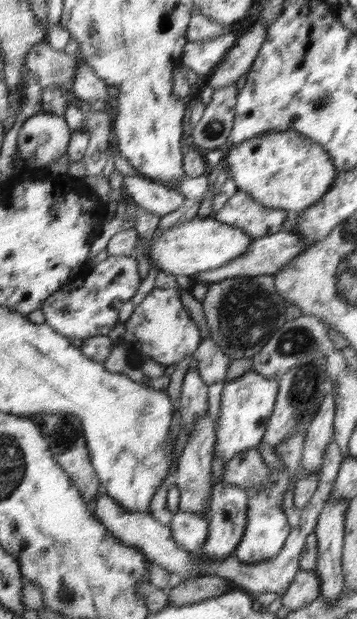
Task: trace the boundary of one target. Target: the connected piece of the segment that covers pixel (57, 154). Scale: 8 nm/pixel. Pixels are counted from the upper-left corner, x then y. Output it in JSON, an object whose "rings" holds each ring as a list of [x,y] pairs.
{"rings":[[[38,112],[20,127],[17,151],[26,166],[39,173],[67,153],[71,137],[72,133],[63,117]]]}

